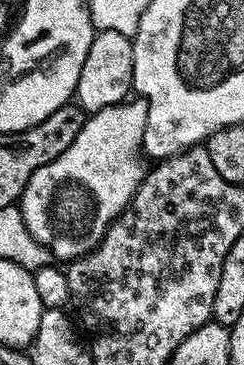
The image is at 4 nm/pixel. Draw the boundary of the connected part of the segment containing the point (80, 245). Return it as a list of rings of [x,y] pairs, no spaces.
[[[139,97],[89,114],[78,137],[70,141],[70,149],[54,157],[54,161],[42,165],[42,169],[30,177],[26,189],[19,197],[18,206],[29,233],[48,248],[57,260],[71,261],[87,255],[106,234],[113,219],[127,207],[146,174],[146,167],[140,164],[140,159],[147,120],[148,104]]]

